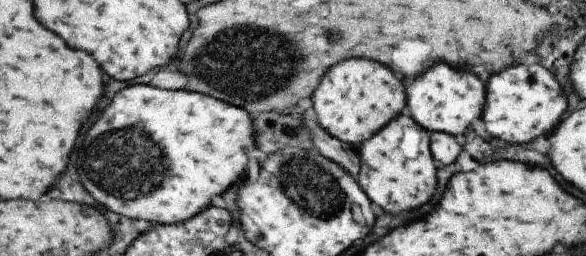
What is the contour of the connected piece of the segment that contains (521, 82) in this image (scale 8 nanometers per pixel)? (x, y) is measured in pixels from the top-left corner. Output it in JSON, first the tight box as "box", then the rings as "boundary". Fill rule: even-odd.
{"box":[480,64,566,145],"boundary":[[[518,64],[518,66],[504,68],[498,74],[492,74],[486,80],[484,88],[486,96],[484,96],[482,116],[480,116],[484,128],[490,136],[494,136],[498,140],[504,140],[510,145],[530,143],[538,137],[547,137],[558,126],[558,122],[563,119],[564,112],[566,112],[564,86],[558,86],[558,80],[552,76],[552,73],[538,64]]]}

